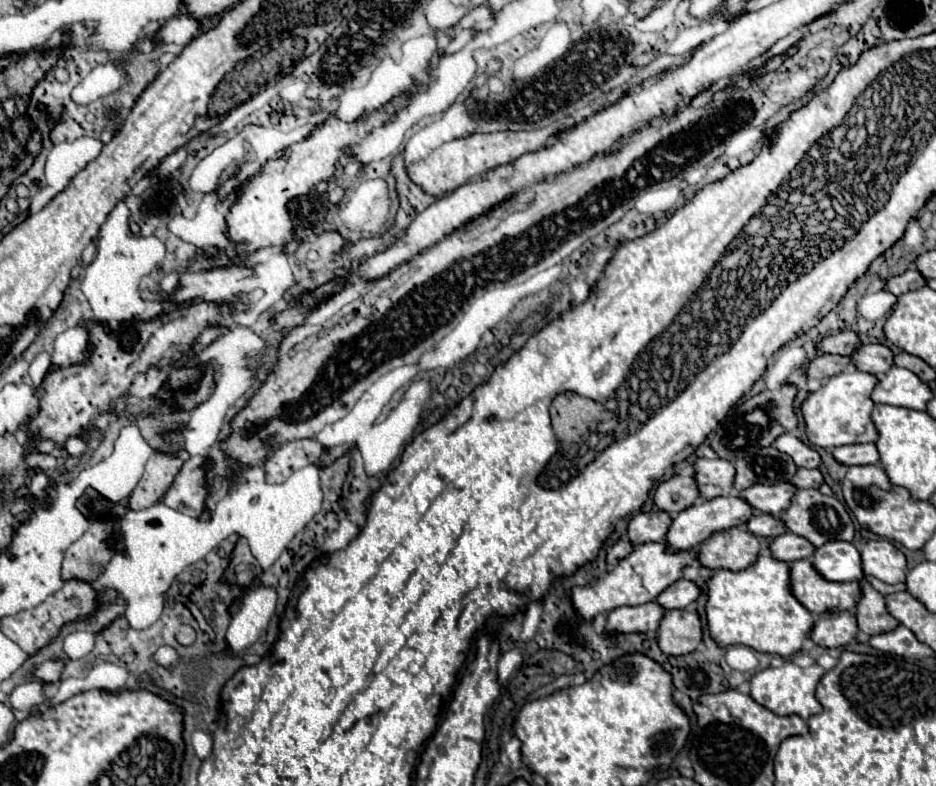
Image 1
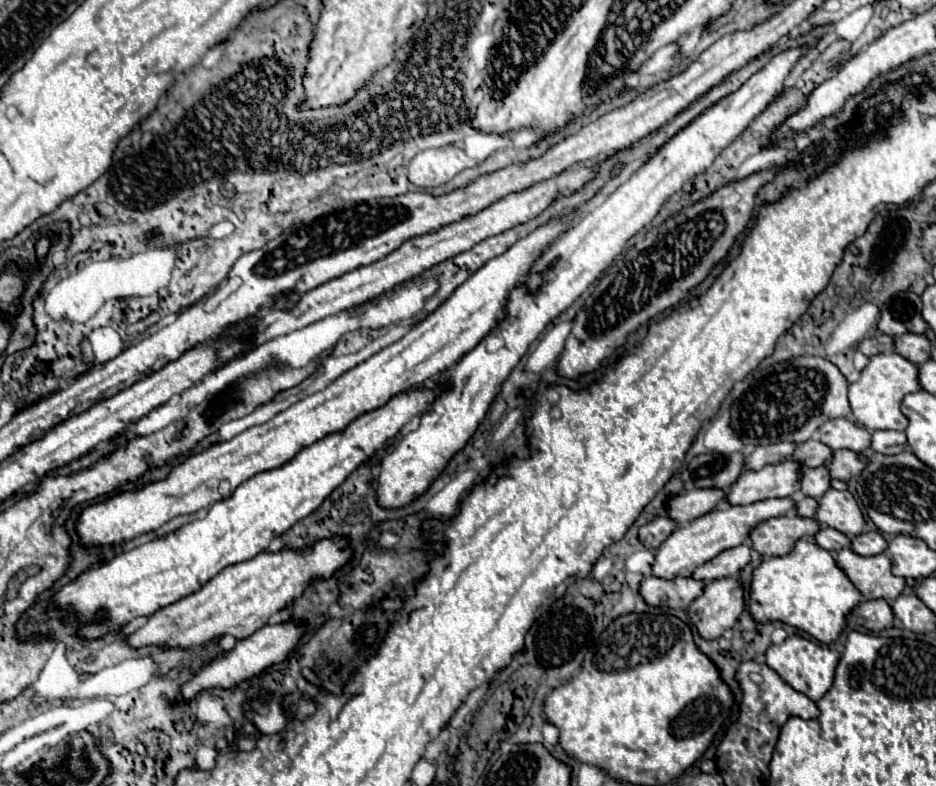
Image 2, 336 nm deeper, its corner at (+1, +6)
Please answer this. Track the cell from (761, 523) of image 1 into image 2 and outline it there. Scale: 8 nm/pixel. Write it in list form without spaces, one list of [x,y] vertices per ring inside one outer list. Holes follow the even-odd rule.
[[[804,497],[802,501],[796,503],[796,513],[798,513],[800,517],[814,517],[816,509],[818,509],[818,503],[816,503],[816,499],[812,499],[812,497]]]

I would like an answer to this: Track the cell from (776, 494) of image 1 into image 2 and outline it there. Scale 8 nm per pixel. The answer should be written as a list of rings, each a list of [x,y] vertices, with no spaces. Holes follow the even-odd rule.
[[[824,467],[802,469],[802,487],[800,491],[812,499],[820,499],[830,487],[830,475]]]

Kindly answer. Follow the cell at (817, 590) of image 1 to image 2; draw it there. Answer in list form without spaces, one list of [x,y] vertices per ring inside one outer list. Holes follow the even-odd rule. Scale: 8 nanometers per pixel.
[[[848,547],[840,549],[834,559],[836,565],[846,573],[846,577],[866,599],[894,601],[906,587],[902,577],[892,575],[890,557],[882,553],[872,557],[860,557]]]

